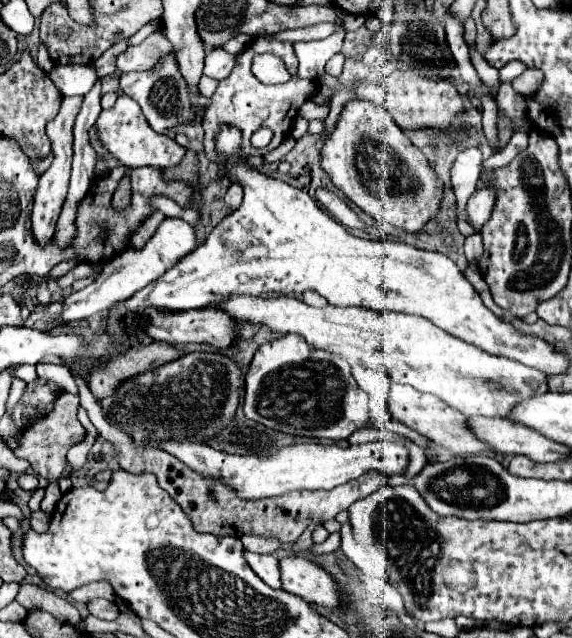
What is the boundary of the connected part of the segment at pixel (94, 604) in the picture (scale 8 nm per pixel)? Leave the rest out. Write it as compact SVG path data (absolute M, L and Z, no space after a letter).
M94 599L88 603L88 611L92 615L96 615L98 619L104 619L104 621L116 621L118 615L120 615L120 609L114 601L106 601L106 599Z

